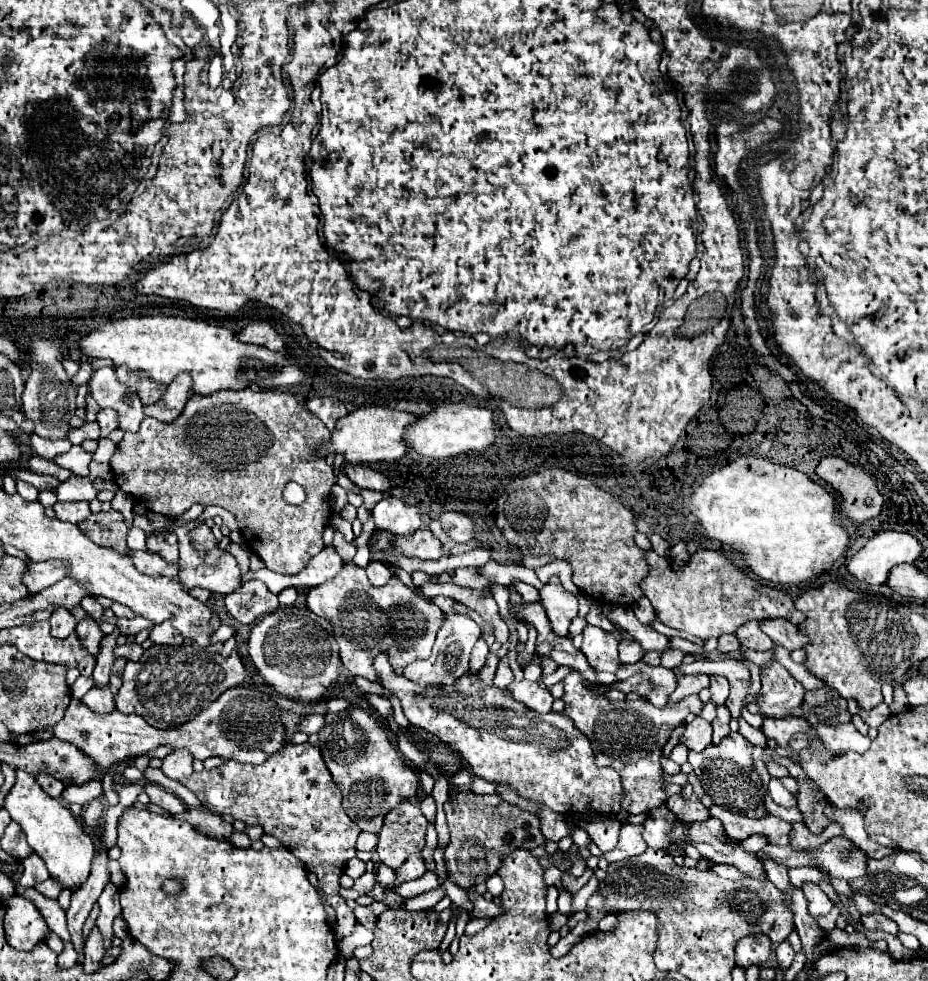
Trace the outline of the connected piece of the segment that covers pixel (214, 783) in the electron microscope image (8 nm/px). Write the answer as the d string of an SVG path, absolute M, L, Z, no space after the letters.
M311 743L285 745L263 765L225 761L211 771L203 769L193 773L181 783L191 789L211 813L231 815L245 825L261 825L267 835L277 837L283 847L317 875L319 887L337 913L335 935L347 937L353 931L355 915L339 897L339 877L345 863L357 853L355 843L361 829L343 811L341 791L333 783L319 747L313 747Z

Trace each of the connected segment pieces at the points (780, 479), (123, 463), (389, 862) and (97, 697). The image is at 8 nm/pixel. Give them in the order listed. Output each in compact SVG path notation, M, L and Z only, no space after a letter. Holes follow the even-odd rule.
M741 455L741 457L737 457L735 461L727 463L725 467L717 469L717 471L713 471L713 473L707 473L707 475L701 479L699 487L695 489L695 493L693 493L693 497L691 497L691 513L699 519L699 523L701 523L703 529L705 529L705 535L707 535L709 539L715 539L715 541L719 541L719 543L723 543L723 545L729 545L731 549L735 549L737 553L741 553L745 565L747 565L757 577L761 577L761 579L765 579L765 581L773 581L775 585L789 585L789 583L803 583L803 581L809 581L813 575L823 573L823 569L825 569L827 563L835 563L835 561L845 553L845 547L849 545L849 535L845 533L845 529L843 529L843 527L837 523L837 519L835 519L835 501L833 501L833 497L829 497L829 493L825 491L825 487L821 487L819 483L811 481L805 473L801 473L801 471L795 469L795 467L777 465L777 463L773 463L773 461L765 459L765 457L757 457L757 455Z
M253 389L217 391L205 397L193 395L173 423L147 417L137 433L125 433L125 439L117 445L111 459L111 469L119 489L141 499L149 511L169 519L183 515L195 503L203 507L221 505L235 515L245 543L257 551L267 569L281 575L297 575L307 561L325 547L323 529L331 519L329 495L334 484L334 470L315 451L317 445L329 441L329 437L331 433L321 419L301 407L291 393ZM289 481L305 489L305 503L289 505L283 501L281 493Z
M403 801L385 815L377 843L379 861L391 869L401 867L409 855L425 847L425 831L427 819L419 811L419 805Z
M109 685L103 689L93 687L87 695L81 697L81 701L91 709L91 711L113 711L115 703L113 703L113 695L109 691Z

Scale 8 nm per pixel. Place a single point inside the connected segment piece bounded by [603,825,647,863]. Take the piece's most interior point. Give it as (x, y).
(631, 843)

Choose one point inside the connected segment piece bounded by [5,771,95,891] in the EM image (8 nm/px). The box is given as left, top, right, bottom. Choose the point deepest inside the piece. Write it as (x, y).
(53, 833)

